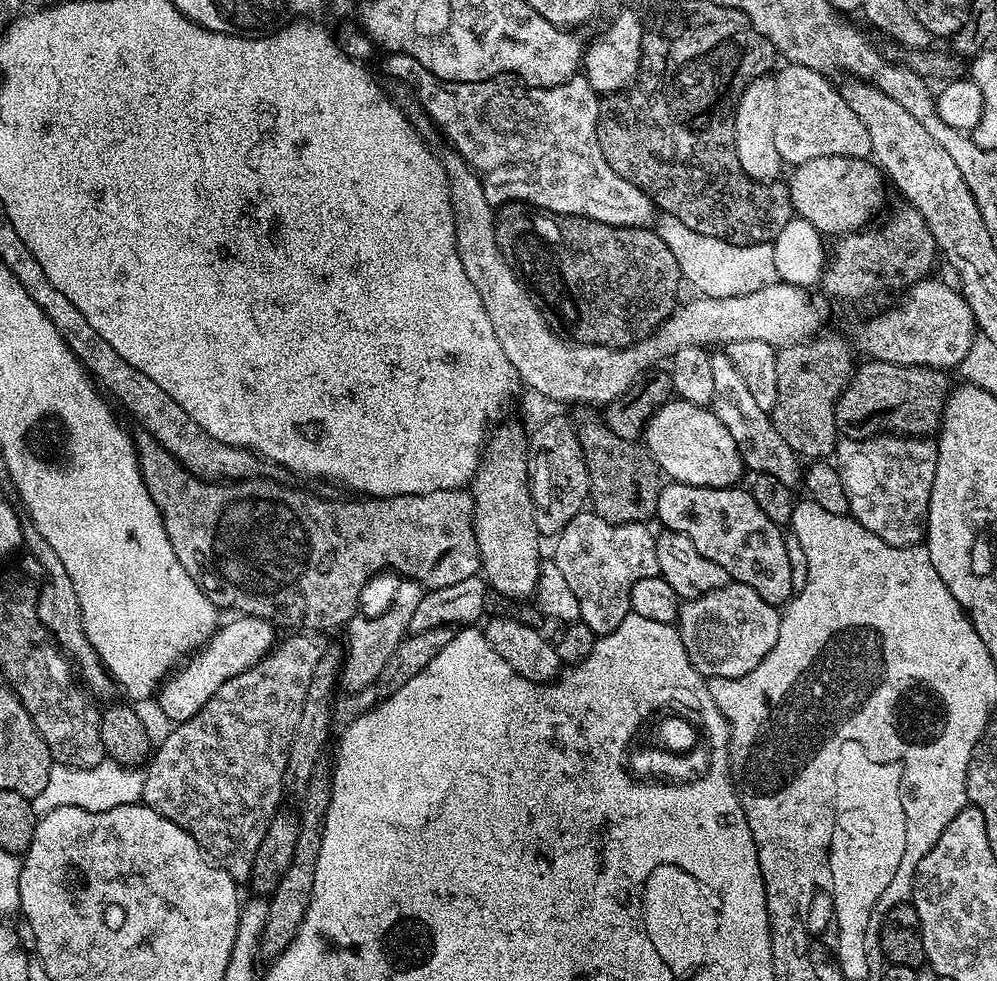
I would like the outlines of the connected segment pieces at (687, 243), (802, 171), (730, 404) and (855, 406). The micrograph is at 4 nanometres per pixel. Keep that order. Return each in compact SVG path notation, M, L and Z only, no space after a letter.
M685 224L673 227L670 243L672 253L680 267L681 277L696 288L699 295L730 298L738 294L752 294L777 283L774 250L771 244L731 244L725 240L712 240L691 232Z
M827 156L826 158L810 158L810 162L802 162L795 165L791 169L792 177L786 180L786 187L788 190L788 197L792 200L792 211L799 219L810 222L814 227L819 229L822 234L829 234L828 232L836 232L835 234L843 234L845 232L859 232L865 227L864 224L876 211L880 208L880 203L884 200L884 184L886 188L886 177L879 167L871 159L861 158L859 156Z
M713 351L710 355L710 367L714 382L714 398L710 407L718 422L722 422L726 430L730 430L730 438L734 438L742 454L745 469L752 474L774 474L774 478L786 482L788 488L795 489L802 480L801 457L790 450L790 446L786 446L786 438L782 438L782 434L778 434L778 430L772 425L771 415L764 412L762 406L758 406L758 401L754 394L750 394L742 374L738 374L734 362L730 362L727 351Z
M869 359L853 371L848 385L836 403L836 419L842 422L847 439L864 440L867 436L903 434L928 438L944 419L944 403L948 400L949 373L939 368L911 368Z

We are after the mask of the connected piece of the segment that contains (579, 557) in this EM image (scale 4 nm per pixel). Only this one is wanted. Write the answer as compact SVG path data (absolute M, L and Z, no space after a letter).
M578 513L555 537L554 559L562 570L574 598L578 598L580 620L597 636L605 636L622 626L622 618L632 612L630 590L641 578L659 576L656 536L643 524L611 524L598 513Z

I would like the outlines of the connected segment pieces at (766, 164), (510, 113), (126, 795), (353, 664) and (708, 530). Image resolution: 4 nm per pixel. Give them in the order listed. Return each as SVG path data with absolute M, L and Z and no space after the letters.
M769 74L754 78L742 90L736 103L734 118L734 146L738 162L744 173L757 182L776 182L781 179L782 161L778 146L774 143L774 122L778 118L778 90L775 75Z
M394 52L383 57L384 68L396 80L409 80L416 87L416 96L420 99L420 104L424 107L424 112L440 127L440 132L444 136L452 139L455 155L460 156L472 167L472 171L476 173L482 184L482 190L485 191L486 198L493 206L501 204L522 203L531 206L533 209L541 212L554 212L557 216L585 216L591 220L598 222L606 222L614 226L622 226L623 228L642 228L651 225L652 212L654 213L654 205L652 200L638 186L634 186L630 182L626 182L626 178L622 178L618 174L614 174L614 170L610 170L610 162L606 162L606 158L602 158L602 146L598 146L598 134L596 127L598 126L598 114L600 113L601 97L590 86L590 82L582 74L577 74L562 82L558 86L550 86L549 88L530 88L521 86L519 83L513 82L508 78L497 78L494 80L483 80L482 82L454 82L453 80L438 80L434 74L430 74L430 70L426 70L414 58L410 58L405 52Z
M107 758L93 768L71 768L53 763L46 787L37 796L31 797L32 810L37 814L58 810L58 806L78 806L91 812L114 810L114 806L137 803L142 797L143 785L144 773L139 767L128 768Z
M404 578L402 586L390 590L390 602L386 610L376 618L358 614L354 616L346 626L346 650L342 656L341 673L338 677L341 687L350 692L360 692L375 683L382 667L386 664L386 659L394 652L399 642L404 640L409 633L413 622L415 610L421 602L424 590L423 587L414 580Z
M668 482L663 485L658 494L658 506L656 507L655 519L664 523L663 527L669 532L677 532L678 534L686 534L686 538L690 538L690 542L694 542L694 546L698 550L698 554L702 554L702 558L710 558L710 562L718 562L718 566L722 566L722 570L726 570L726 574L737 584L745 584L753 588L758 595L766 602L777 606L787 605L788 601L793 599L794 584L792 588L792 560L788 557L788 548L784 545L784 536L781 525L770 522L770 518L766 518L758 506L758 502L754 502L751 491L744 486L733 486L731 488L707 488L706 486L690 486L689 484L678 484Z

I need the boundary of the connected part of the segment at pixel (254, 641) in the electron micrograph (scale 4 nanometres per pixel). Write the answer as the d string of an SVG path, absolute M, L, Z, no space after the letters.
M241 615L232 619L236 620L230 621L225 628L224 625L217 627L212 639L195 654L189 655L183 667L173 671L161 683L158 701L160 700L160 708L164 711L166 719L179 722L194 718L194 714L198 714L198 710L206 706L206 702L218 690L218 686L250 670L273 651L278 635L276 636L277 629L270 621Z

